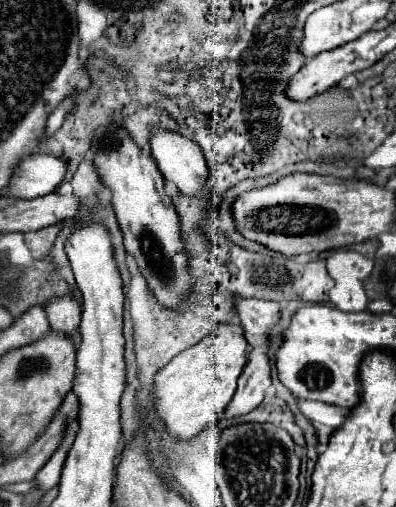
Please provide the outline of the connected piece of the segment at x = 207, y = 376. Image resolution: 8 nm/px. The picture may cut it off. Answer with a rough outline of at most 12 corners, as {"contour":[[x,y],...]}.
{"contour":[[230,322],[154,378],[158,416],[192,438],[228,408],[248,362]]}

